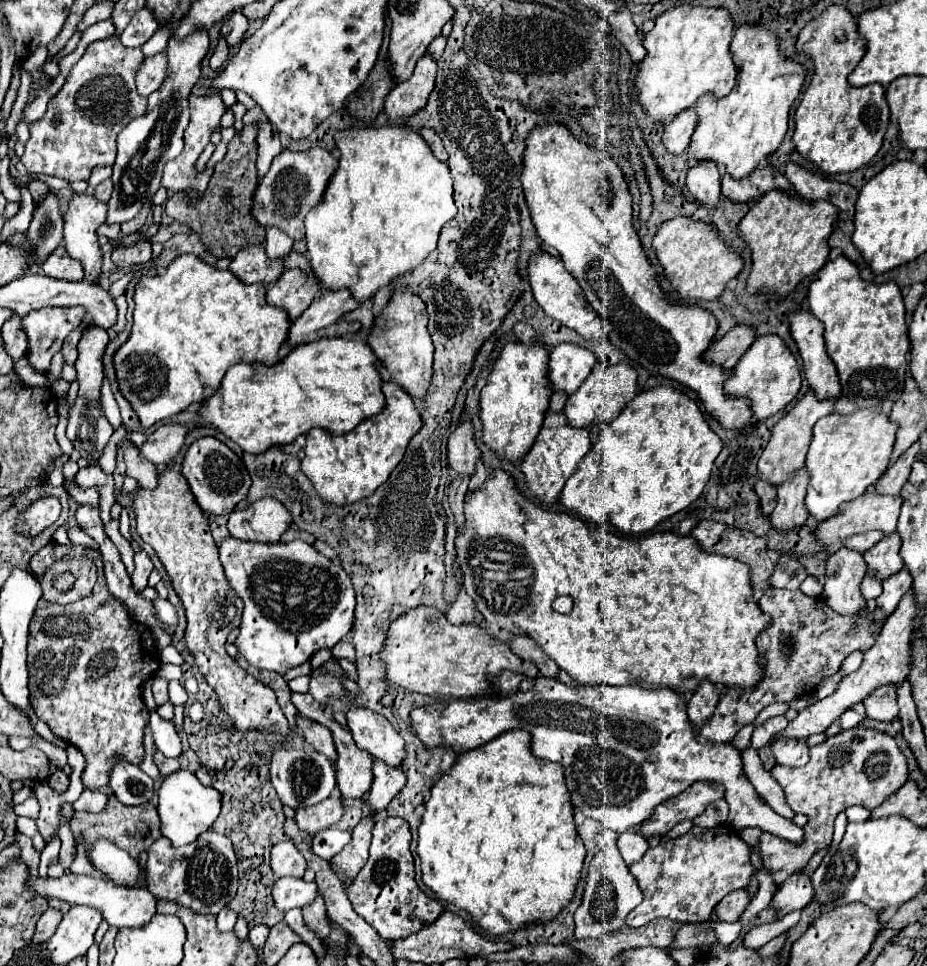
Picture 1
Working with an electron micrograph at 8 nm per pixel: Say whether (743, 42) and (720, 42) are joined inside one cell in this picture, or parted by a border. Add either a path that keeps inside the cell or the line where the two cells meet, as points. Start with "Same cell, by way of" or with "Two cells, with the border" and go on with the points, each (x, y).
Two cells, with the border (699, 119), (695, 110), (695, 104), (701, 96), (711, 93), (718, 99), (721, 99), (729, 95), (736, 84), (738, 70), (730, 51), (735, 28)

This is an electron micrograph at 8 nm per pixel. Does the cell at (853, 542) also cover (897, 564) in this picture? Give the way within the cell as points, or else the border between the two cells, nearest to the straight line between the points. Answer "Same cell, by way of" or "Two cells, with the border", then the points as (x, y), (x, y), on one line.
Two cells, with the border (863, 554), (866, 553), (868, 549), (871, 549), (874, 545), (876, 545), (878, 541), (881, 541), (882, 537), (884, 537), (885, 534)

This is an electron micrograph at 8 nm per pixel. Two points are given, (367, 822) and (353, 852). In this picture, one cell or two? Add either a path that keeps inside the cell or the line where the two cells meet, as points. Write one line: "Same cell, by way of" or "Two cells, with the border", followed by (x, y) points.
Same cell, by way of (356, 841), (354, 852)

